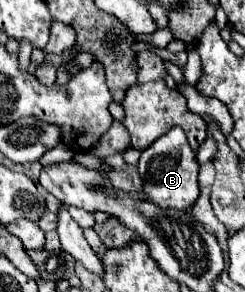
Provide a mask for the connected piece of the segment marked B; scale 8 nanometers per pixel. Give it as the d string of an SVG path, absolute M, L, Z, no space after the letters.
M171 128L171 132L155 140L151 148L145 148L137 168L143 178L143 194L157 206L173 206L177 210L185 210L199 198L199 162L195 160L195 150L191 150L191 146L187 144L187 136L181 128Z

